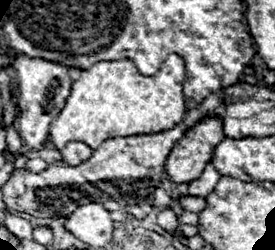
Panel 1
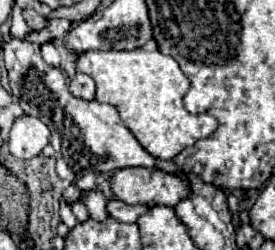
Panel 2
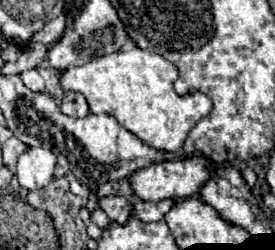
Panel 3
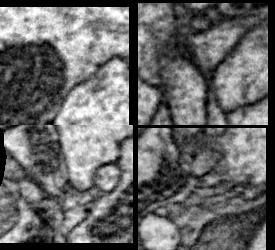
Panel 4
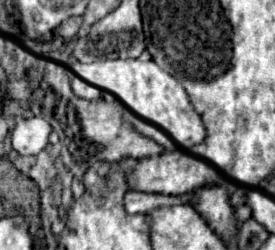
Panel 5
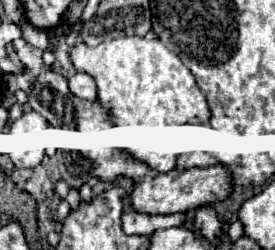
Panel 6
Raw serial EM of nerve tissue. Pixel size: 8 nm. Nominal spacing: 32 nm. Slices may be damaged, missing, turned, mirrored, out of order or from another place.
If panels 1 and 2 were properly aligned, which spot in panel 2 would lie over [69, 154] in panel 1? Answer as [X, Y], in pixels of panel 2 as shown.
[78, 80]

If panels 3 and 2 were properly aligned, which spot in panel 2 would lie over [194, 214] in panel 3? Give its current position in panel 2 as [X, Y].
[168, 226]

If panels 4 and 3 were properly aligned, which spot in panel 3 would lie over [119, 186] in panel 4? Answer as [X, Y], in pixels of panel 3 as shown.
[67, 120]

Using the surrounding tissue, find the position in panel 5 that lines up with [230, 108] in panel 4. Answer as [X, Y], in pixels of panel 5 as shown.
[147, 218]

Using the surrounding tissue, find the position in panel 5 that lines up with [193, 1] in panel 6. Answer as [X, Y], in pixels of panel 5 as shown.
[187, 20]

